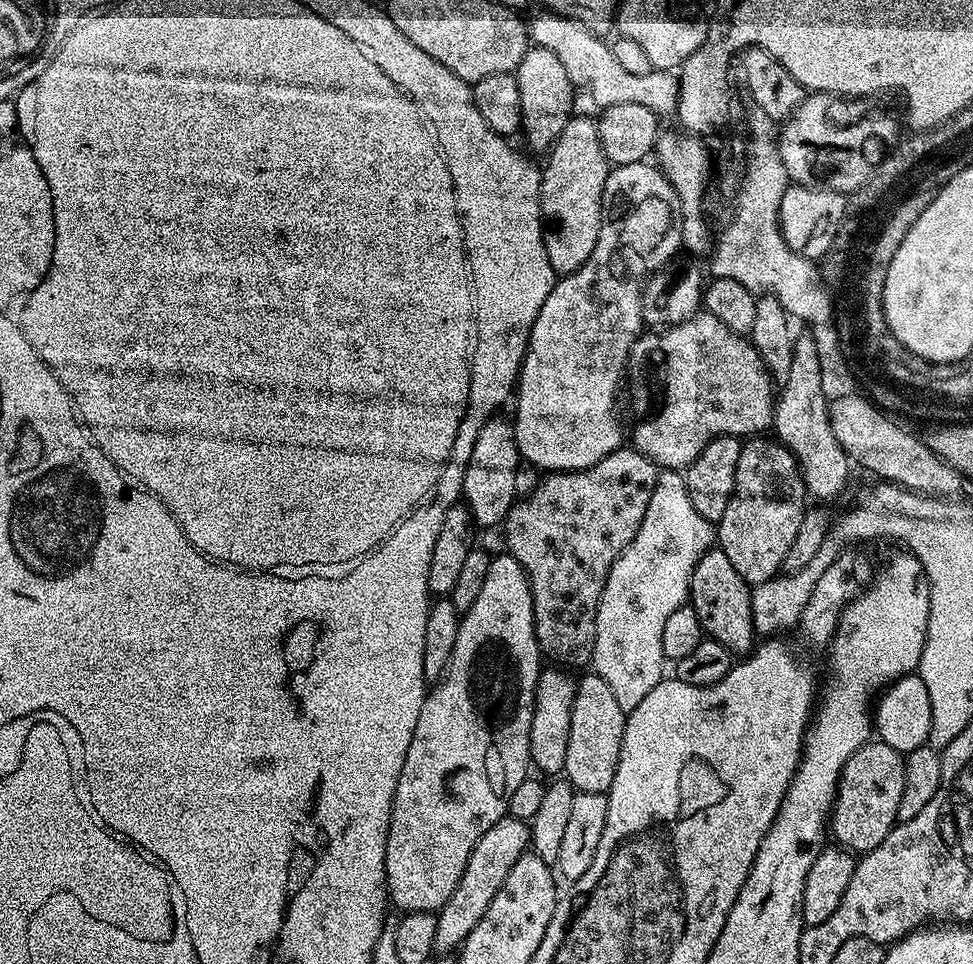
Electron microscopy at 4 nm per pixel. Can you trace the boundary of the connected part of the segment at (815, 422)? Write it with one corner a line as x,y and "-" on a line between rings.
797,335
795,337
794,343
792,345
792,369
790,370
790,374
782,381
781,390
778,392
778,399
774,404
774,436
775,439
779,440
781,444
786,445
788,449
796,456
796,462
800,466
800,476
804,479
804,490
805,493
809,497
812,496
816,499
816,502
824,502
820,500
832,500
836,495
839,494
840,491
844,488
844,483
848,480
848,467
850,467
850,461
848,459
848,455
844,453
842,450
842,446
838,442
838,438
834,438
834,432
832,427
830,426
830,422
828,421
828,410
830,407
829,397
824,397
824,376
820,373
820,352
816,349
816,344
811,340
808,336
800,336

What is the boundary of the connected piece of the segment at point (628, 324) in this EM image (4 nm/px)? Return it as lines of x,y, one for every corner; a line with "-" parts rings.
641,162
613,167
606,178
606,186
602,190
600,205
602,206
602,226
598,230
598,242
594,246
594,254
590,254
590,258
586,258
586,262
582,262
582,266
578,270
574,270
569,276
559,277
556,285
550,290
550,298
546,298
546,302
542,302
542,310
538,310
538,318
530,330
528,349
520,367
520,378
517,380
514,389
514,405
516,404
514,427
521,461
528,463
529,460
534,467
544,468
545,473
586,470
590,466
602,462
602,458
606,458
625,443
625,429
624,432
620,429
620,420
616,417
616,391
619,388
621,391
622,381
625,379
628,367
628,355
645,327
644,286
652,273
671,265
677,255
675,252
681,251
682,248
682,206
678,202
678,194
674,190
674,186
670,186
670,182
661,174
655,163

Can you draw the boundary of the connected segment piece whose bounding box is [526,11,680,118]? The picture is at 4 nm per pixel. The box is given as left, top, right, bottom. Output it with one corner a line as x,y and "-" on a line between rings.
541,11
533,16
536,17
532,21
529,19
526,24
526,31
531,43
538,48
554,50
554,54
558,54
562,66
566,66
566,74
570,74
573,85
577,89
585,88
588,91
589,98
597,104
597,109
603,110
610,106
637,103
646,106
647,109
655,112
660,118
671,117
675,113
678,94
680,93
680,78
675,71
662,72
653,70
646,74
630,74
615,60
611,47
607,43
603,44
596,37
597,33
589,30
585,25
577,24
576,21
565,16
554,16
551,12
546,11

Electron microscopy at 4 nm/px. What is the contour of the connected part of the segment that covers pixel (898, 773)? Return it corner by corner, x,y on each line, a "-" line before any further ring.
876,738
871,742
863,744
859,750
851,756
846,762
846,766
840,775
840,784
836,787
836,800
832,804
830,813
830,836
832,836
837,845
841,848
848,849
853,854
863,854
874,850
874,846
878,846
886,838
886,834
890,834
890,830
895,828
898,821
896,815
898,814
898,802
902,802
902,786
904,785
904,756
898,751
894,750
889,744
885,744
883,740

